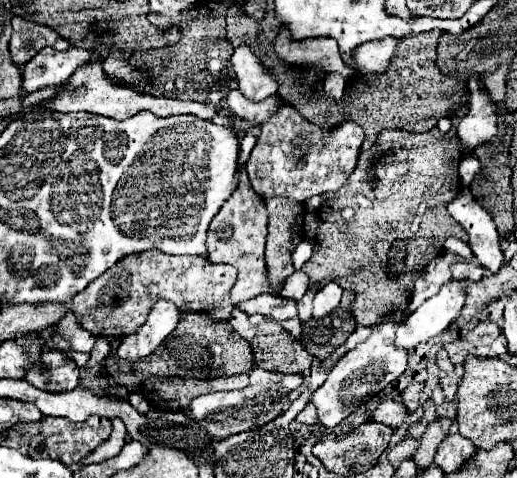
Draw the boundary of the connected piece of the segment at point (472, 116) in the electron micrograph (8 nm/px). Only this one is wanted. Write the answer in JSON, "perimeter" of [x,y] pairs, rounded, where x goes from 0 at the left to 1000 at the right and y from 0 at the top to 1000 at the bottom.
{"perimeter":[[[911,165],[907,190],[911,190],[911,207],[907,207],[911,228],[884,266],[899,316],[926,308],[961,278],[961,245],[954,224],[946,220],[946,207],[934,199],[934,182],[926,165]]]}

